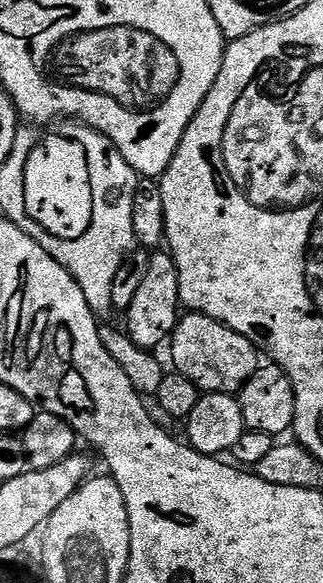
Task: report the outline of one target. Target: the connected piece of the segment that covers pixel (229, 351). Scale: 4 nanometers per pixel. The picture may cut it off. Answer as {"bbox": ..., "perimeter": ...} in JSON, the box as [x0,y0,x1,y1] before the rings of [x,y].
{"bbox":[170,313,261,395],"perimeter":[[[184,313],[171,333],[170,346],[171,366],[188,377],[203,394],[238,395],[261,365],[260,351],[248,338],[204,314]]]}

